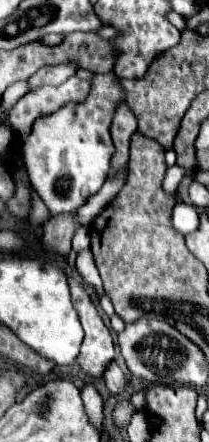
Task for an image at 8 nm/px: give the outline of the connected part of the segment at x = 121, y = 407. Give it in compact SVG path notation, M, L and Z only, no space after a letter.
M120 400L116 404L116 408L114 408L114 422L116 422L116 426L126 426L134 414L136 414L136 408L132 406L132 402Z

